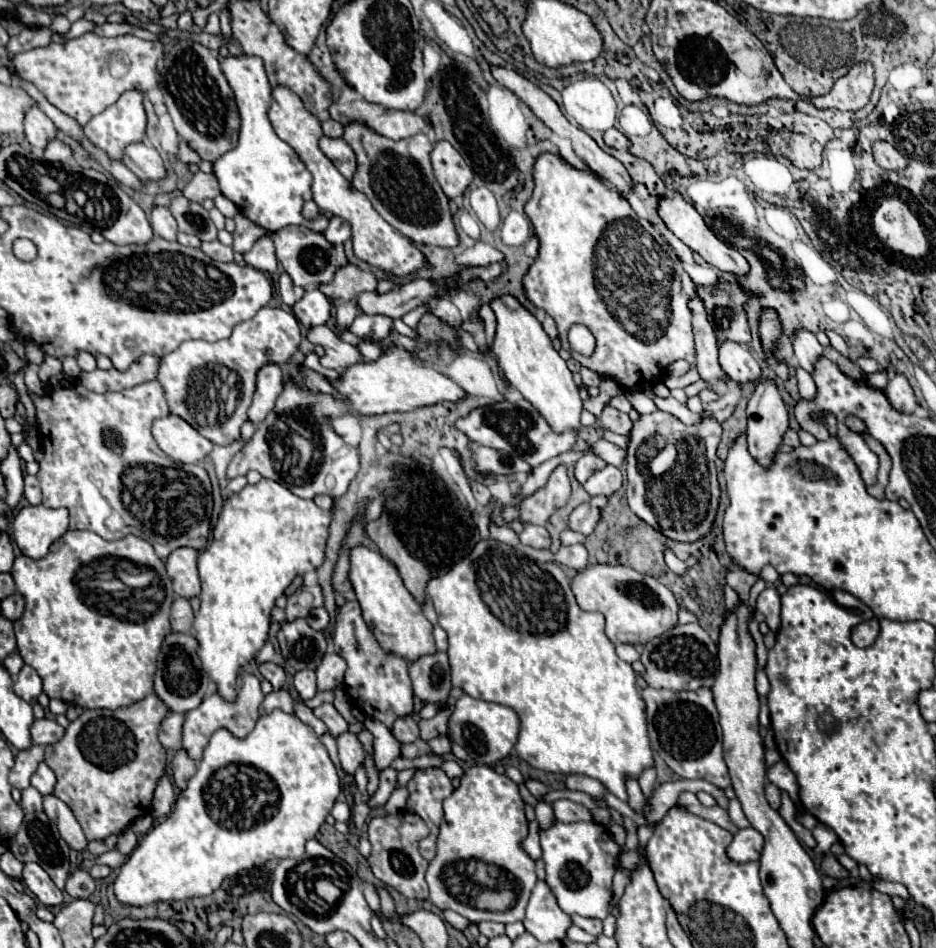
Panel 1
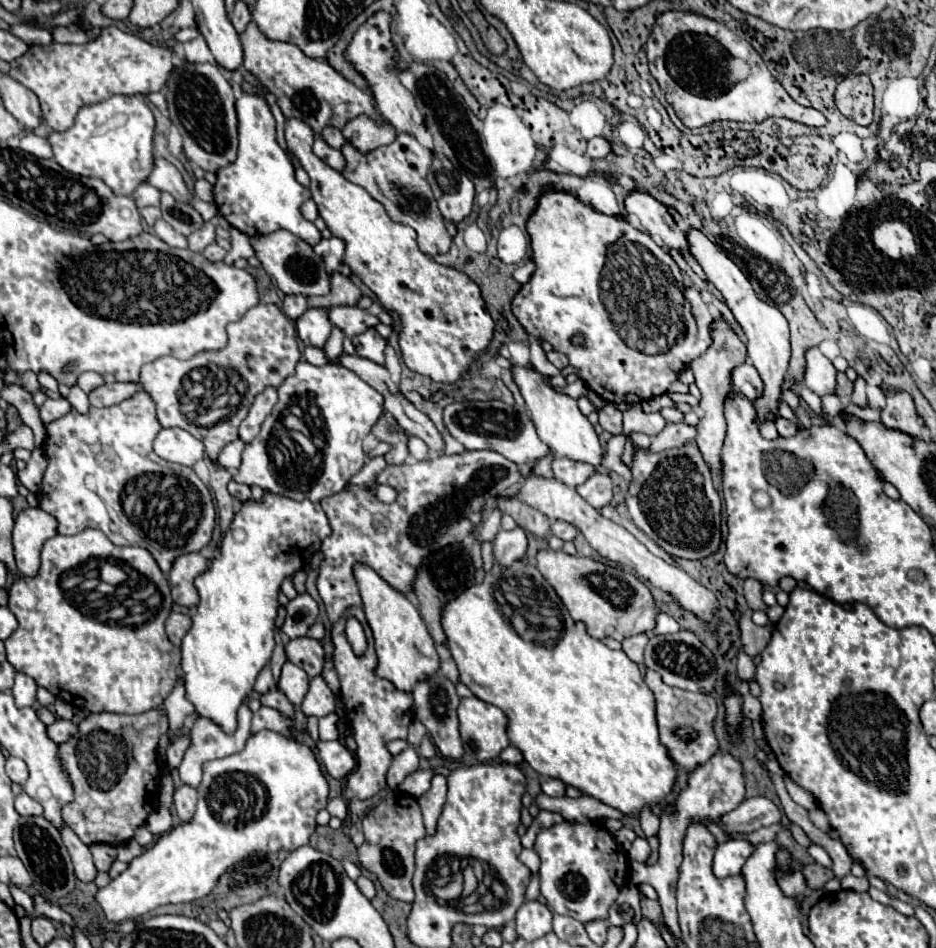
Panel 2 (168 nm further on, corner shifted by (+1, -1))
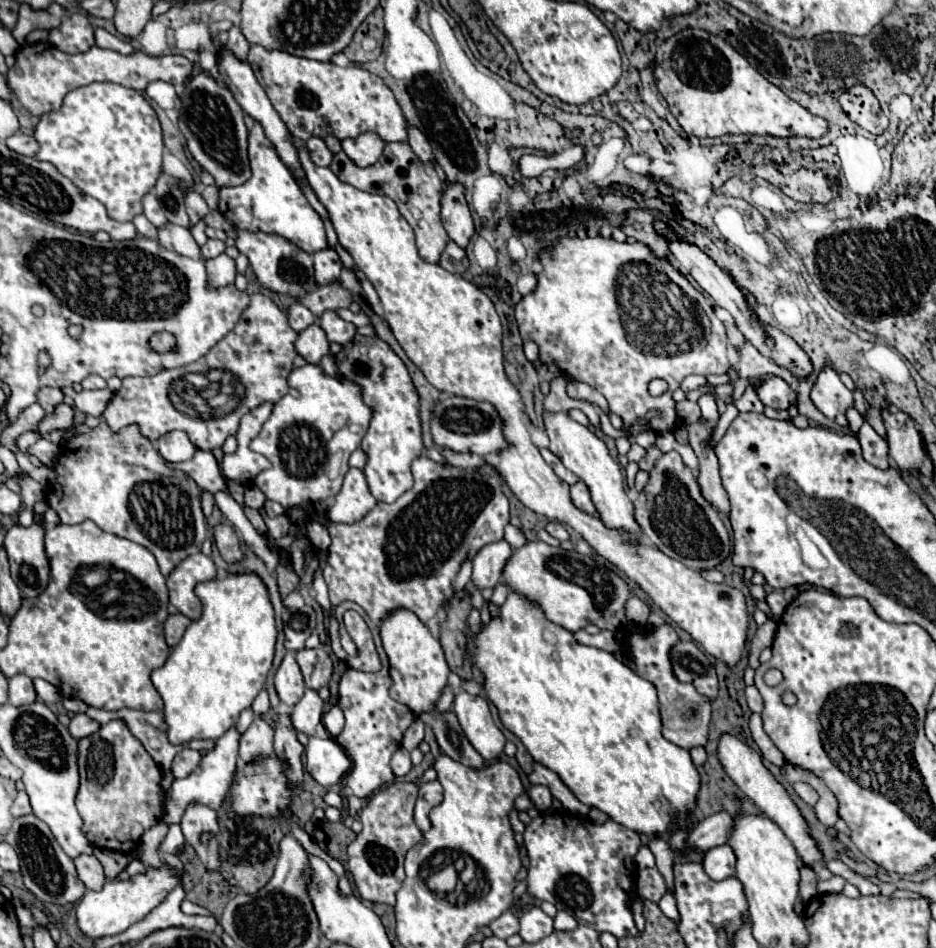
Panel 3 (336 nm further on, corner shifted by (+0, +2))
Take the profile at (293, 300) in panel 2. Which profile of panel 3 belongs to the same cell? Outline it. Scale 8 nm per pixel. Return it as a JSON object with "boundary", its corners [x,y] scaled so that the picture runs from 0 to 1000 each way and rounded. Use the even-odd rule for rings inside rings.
{"boundary":[[[314,320],[314,322],[308,326],[308,339],[310,339],[310,345],[312,345],[316,351],[323,351],[327,345],[335,343],[335,332],[333,332],[323,320]]]}

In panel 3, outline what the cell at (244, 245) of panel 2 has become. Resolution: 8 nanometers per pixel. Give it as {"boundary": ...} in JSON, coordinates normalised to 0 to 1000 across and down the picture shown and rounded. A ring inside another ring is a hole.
{"boundary":[[[239,267],[229,273],[220,273],[220,288],[222,288],[222,303],[224,305],[248,301],[250,292],[252,292],[250,273],[246,273]]]}

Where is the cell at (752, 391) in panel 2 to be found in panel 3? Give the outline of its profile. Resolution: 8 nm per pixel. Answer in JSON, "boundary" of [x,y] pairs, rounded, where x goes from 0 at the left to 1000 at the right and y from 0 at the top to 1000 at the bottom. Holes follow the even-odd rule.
{"boundary":[[[823,398],[818,404],[814,404],[814,408],[810,410],[810,419],[825,431],[842,431],[844,427],[853,425],[853,415],[848,412],[848,408],[831,398]]]}

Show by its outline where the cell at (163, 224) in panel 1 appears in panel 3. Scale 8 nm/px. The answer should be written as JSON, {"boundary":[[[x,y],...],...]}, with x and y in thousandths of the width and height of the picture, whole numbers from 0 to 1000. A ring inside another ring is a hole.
{"boundary":[[[182,235],[179,239],[175,239],[175,244],[169,242],[169,254],[175,263],[186,265],[190,269],[197,269],[203,273],[214,271],[214,261],[209,258],[205,246],[199,239],[188,239]]]}

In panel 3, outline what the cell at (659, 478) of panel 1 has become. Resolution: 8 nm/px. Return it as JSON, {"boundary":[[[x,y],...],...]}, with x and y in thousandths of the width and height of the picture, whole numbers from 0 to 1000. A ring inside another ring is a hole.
{"boundary":[[[714,476],[701,486],[690,516],[677,528],[677,541],[692,571],[737,600],[763,600],[780,588],[778,560],[767,539],[748,522],[744,501],[729,488],[724,476]]]}

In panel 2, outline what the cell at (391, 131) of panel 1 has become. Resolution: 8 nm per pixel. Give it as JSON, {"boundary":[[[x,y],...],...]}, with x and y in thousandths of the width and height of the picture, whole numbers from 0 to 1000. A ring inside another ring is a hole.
{"boundary":[[[386,120],[377,127],[373,127],[366,135],[366,143],[369,148],[373,148],[381,158],[386,160],[392,160],[392,158],[399,158],[403,154],[411,154],[411,152],[418,152],[422,146],[424,146],[424,137],[416,131],[416,129],[409,129],[409,131],[403,131],[396,122],[392,120]]]}

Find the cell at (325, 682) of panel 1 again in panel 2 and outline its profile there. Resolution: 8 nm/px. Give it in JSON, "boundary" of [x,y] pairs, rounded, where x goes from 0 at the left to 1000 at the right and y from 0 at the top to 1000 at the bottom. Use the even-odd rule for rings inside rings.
{"boundary":[[[341,711],[337,715],[332,715],[330,722],[330,730],[322,743],[322,749],[326,751],[326,755],[347,755],[351,751],[356,751],[358,743],[356,743],[356,730],[349,724],[347,715]]]}

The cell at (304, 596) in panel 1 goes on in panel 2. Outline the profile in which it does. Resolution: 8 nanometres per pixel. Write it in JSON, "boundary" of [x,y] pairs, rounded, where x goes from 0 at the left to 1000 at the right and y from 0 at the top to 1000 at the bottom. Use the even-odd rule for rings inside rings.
{"boundary":[[[319,627],[307,637],[307,652],[302,658],[302,667],[309,673],[319,673],[326,671],[330,660],[341,654],[341,641],[339,635],[332,631],[332,627]]]}

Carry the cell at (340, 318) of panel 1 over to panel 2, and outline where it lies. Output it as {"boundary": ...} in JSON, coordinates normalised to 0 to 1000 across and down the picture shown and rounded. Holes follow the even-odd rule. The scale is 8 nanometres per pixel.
{"boundary":[[[356,344],[354,354],[351,354],[349,363],[347,363],[347,371],[351,376],[351,382],[358,382],[358,378],[366,371],[366,357],[369,357],[366,348],[362,348],[360,344]]]}

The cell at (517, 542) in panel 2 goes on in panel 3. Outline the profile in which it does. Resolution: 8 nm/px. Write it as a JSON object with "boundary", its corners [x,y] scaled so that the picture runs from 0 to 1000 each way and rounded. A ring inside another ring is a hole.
{"boundary":[[[538,569],[515,577],[504,590],[504,609],[500,621],[528,621],[534,613],[534,598],[538,598],[538,590],[543,590],[543,585],[547,585],[547,577]]]}

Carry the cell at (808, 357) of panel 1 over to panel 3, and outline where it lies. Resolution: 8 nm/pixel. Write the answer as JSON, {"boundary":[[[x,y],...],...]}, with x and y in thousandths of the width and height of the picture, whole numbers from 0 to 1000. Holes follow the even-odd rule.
{"boundary":[[[880,387],[874,396],[874,402],[868,410],[868,423],[885,442],[897,450],[906,450],[904,434],[912,429],[912,419],[889,387]]]}

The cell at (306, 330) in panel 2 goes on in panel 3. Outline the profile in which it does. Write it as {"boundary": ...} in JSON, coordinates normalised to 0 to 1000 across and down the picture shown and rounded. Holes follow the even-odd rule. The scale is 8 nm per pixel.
{"boundary":[[[333,343],[318,353],[314,368],[327,379],[327,383],[342,385],[342,379],[350,374],[350,358],[346,358],[346,349],[342,349],[340,343]]]}

